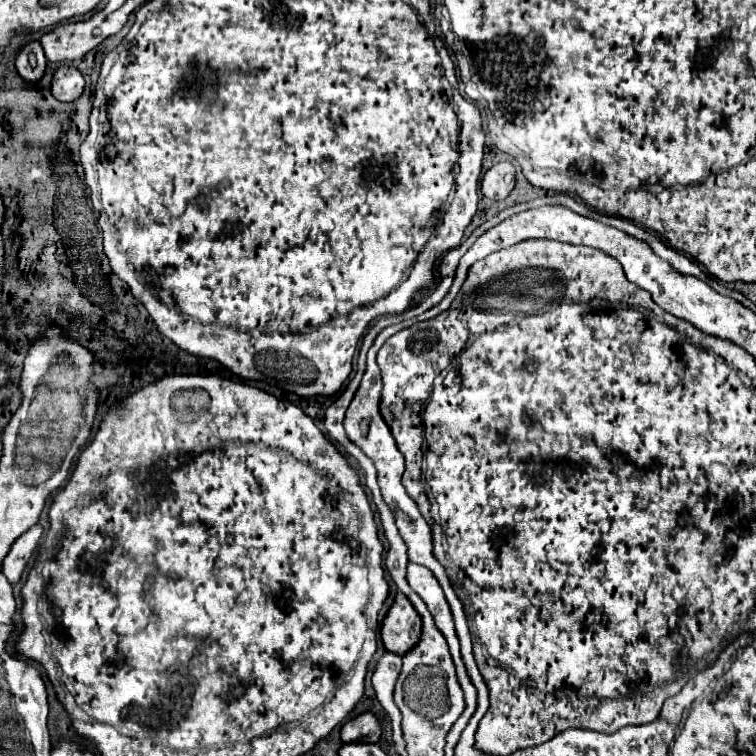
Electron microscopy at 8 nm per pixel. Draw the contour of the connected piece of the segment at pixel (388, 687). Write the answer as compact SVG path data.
M385 650L373 672L373 688L377 692L377 700L381 702L391 720L401 720L401 712L393 702L393 686L399 672L401 672L401 656Z

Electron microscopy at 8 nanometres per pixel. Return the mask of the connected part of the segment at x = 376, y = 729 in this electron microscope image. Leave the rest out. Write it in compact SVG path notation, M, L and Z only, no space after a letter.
M363 712L341 726L343 742L377 742L381 736L381 726L373 712Z

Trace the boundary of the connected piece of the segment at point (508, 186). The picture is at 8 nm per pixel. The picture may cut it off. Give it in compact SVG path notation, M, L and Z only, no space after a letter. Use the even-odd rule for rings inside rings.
M499 162L485 172L481 192L491 200L505 200L513 186L515 186L515 166L511 162Z

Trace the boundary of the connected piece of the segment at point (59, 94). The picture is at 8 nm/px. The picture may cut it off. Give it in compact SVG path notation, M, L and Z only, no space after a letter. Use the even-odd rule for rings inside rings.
M61 64L55 70L51 80L51 92L61 102L71 102L79 98L83 92L83 86L85 86L85 80L81 72L75 66L67 66L67 64Z

